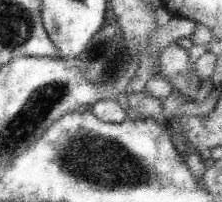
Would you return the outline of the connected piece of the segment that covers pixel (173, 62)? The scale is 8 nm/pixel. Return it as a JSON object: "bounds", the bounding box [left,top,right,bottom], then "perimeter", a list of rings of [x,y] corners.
{"bounds":[158,43,201,99],"perimeter":[[[177,43],[170,44],[165,47],[165,51],[158,59],[158,73],[167,82],[172,83],[173,90],[185,93],[194,99],[200,88],[201,79],[195,72],[189,70],[190,53]]]}

